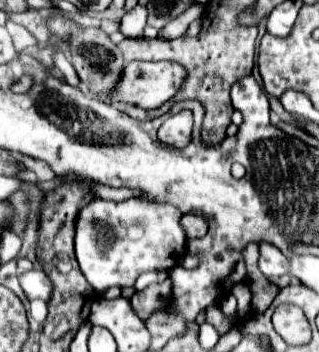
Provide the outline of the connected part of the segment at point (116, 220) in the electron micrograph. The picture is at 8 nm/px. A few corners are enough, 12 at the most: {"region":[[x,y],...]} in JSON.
{"region":[[93,198],[75,254],[93,292],[187,254],[181,210]]}

